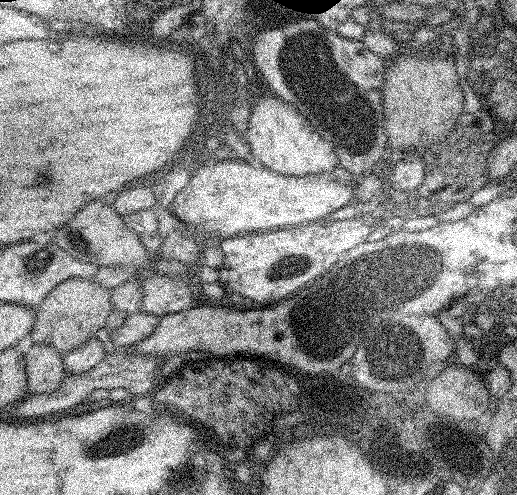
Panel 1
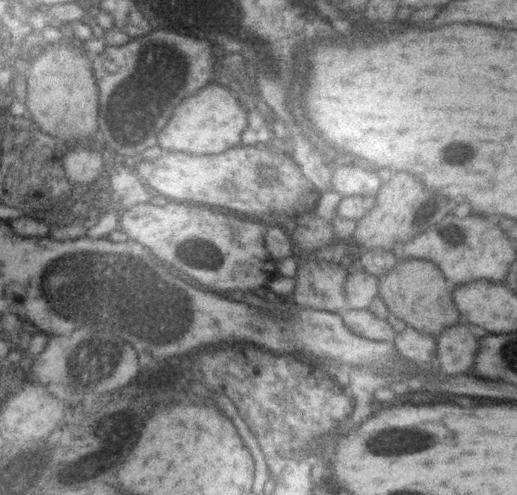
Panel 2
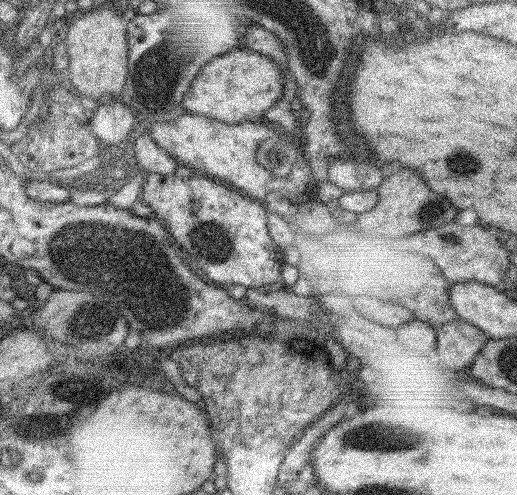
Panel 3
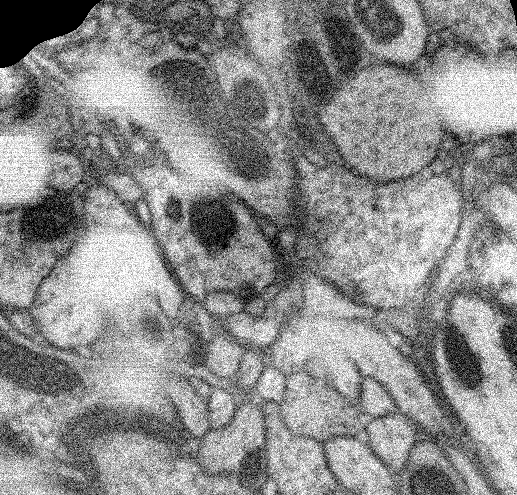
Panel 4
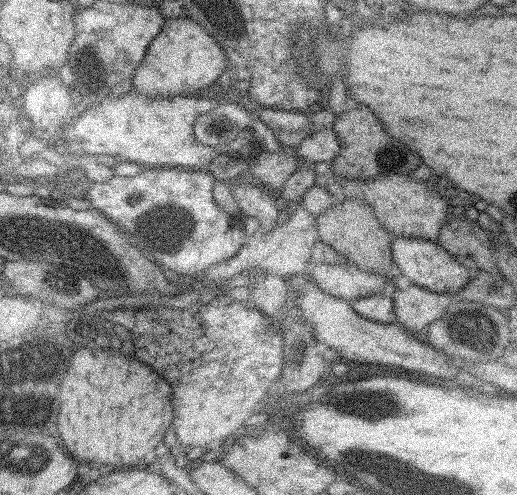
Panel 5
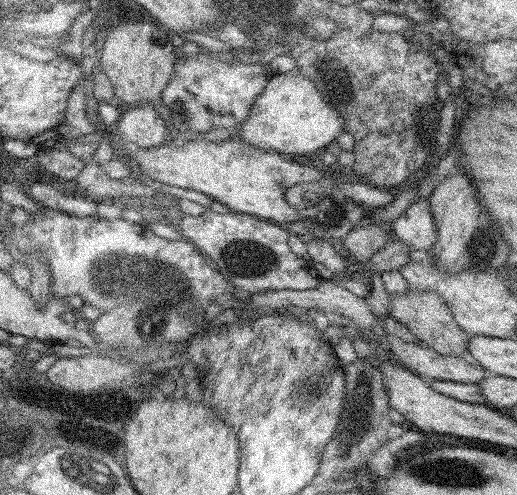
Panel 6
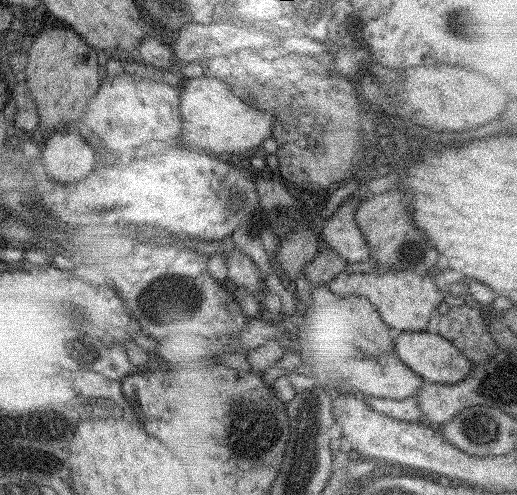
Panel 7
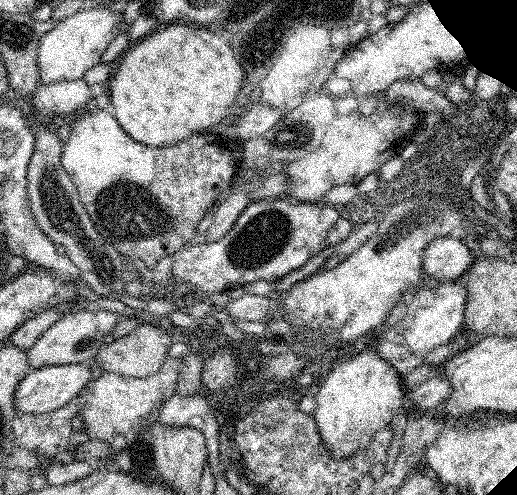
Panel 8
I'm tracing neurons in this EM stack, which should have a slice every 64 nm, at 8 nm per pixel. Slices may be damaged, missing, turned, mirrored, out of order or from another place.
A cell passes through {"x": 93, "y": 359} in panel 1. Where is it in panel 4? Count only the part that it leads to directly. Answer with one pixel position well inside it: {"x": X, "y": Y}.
{"x": 376, "y": 400}

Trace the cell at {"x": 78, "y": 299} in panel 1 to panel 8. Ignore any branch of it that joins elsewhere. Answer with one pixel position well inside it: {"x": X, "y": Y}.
{"x": 140, "y": 353}

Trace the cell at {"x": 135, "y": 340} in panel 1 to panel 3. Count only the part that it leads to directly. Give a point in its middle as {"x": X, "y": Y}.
{"x": 391, "y": 316}

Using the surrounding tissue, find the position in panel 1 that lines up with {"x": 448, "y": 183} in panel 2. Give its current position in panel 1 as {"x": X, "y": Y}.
{"x": 53, "y": 209}

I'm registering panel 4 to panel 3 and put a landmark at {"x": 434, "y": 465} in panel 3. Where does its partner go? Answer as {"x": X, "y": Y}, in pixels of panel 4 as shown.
{"x": 500, "y": 383}

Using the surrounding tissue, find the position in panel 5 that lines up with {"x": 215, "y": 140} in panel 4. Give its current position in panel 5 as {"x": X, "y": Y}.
{"x": 86, "y": 249}

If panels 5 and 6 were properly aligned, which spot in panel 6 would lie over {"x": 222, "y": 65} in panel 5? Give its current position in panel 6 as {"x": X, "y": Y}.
{"x": 325, "y": 134}

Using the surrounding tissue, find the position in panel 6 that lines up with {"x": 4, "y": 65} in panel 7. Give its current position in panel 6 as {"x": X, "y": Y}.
{"x": 85, "y": 49}

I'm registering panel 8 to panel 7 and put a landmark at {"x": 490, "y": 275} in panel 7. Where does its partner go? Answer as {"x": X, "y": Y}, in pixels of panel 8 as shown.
{"x": 70, "y": 488}

